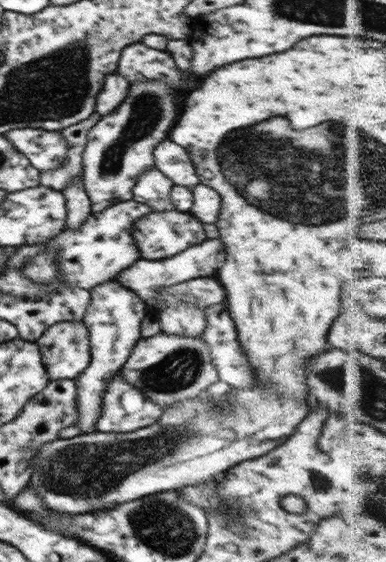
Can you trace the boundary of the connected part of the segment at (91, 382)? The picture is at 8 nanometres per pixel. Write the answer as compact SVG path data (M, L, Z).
M116 278L112 281L102 282L89 289L91 301L86 308L82 321L89 329L91 345L91 362L81 374L73 380L77 387L78 419L76 427L86 435L97 431L97 421L102 415L102 398L107 390L109 381L121 370L121 367L130 357L133 347L141 340L140 325L148 308L135 291L118 283Z

